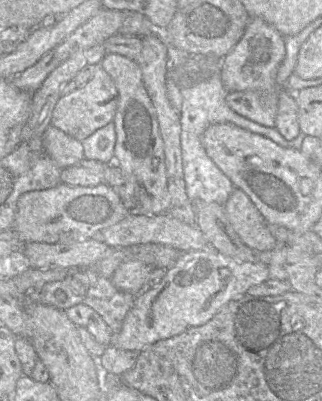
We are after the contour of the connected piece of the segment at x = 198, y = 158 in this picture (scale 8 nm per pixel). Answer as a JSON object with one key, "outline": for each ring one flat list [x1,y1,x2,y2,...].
{"outline":[[219,74,206,81,181,89,183,104,180,111,182,166,186,192,192,203,200,199,224,205,234,189,230,178,225,175,207,155,202,144,204,131,213,124,232,123,253,133,265,136,282,147,291,147,291,141,286,140,275,127,266,127,234,112,226,104,227,90,224,88]]}

